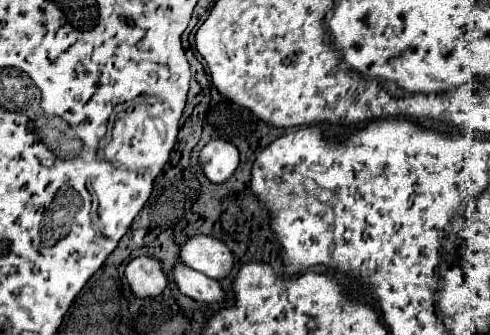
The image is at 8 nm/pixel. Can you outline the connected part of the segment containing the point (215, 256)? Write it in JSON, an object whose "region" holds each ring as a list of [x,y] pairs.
{"region":[[[196,234],[196,236],[190,236],[182,248],[180,248],[180,260],[218,280],[218,278],[224,278],[228,276],[228,272],[232,270],[232,252],[228,250],[228,246],[212,236],[204,236],[204,234]]]}

